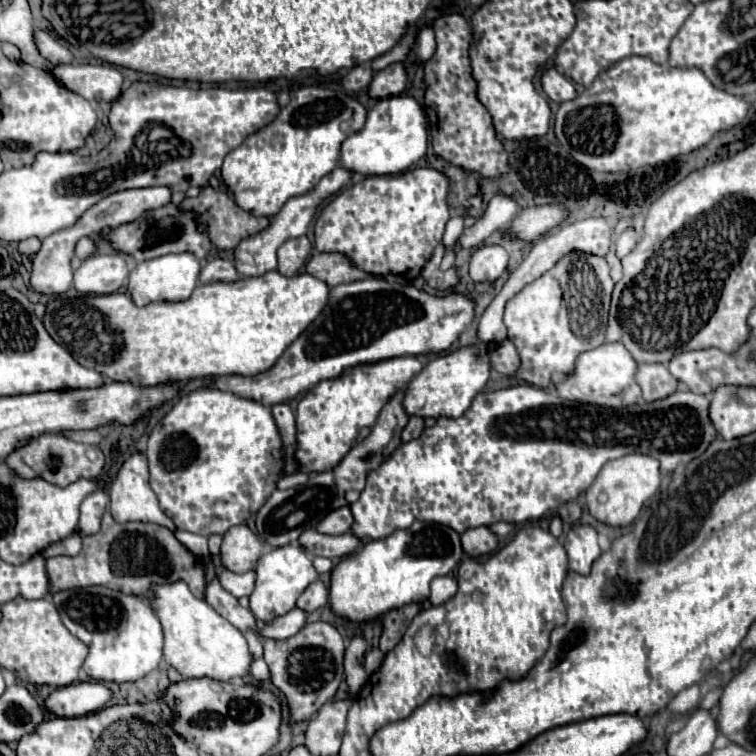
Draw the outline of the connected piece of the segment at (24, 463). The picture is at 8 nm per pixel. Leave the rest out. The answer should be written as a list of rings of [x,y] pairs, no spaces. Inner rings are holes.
[[[45,433],[37,439],[31,439],[27,445],[23,445],[21,449],[13,451],[7,457],[7,465],[25,479],[33,479],[33,477],[47,477],[49,483],[57,485],[57,487],[65,487],[71,485],[73,481],[77,481],[77,467],[79,467],[79,479],[95,479],[101,475],[103,467],[105,467],[105,455],[97,445],[83,445],[83,443],[75,443],[63,435],[55,435],[55,433]]]

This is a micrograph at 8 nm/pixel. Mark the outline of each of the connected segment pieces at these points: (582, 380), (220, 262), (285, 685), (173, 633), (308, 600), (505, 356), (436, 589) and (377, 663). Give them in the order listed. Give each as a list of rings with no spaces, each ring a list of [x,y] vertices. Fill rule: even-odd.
[[[621,341],[617,343],[603,343],[597,349],[585,351],[579,355],[575,373],[571,377],[565,377],[555,383],[555,389],[561,397],[569,401],[581,401],[581,403],[591,403],[597,407],[607,407],[607,409],[621,409],[627,405],[635,405],[641,399],[641,387],[635,381],[639,363],[633,361],[633,355]]]
[[[213,259],[203,265],[199,273],[201,283],[213,283],[213,281],[237,281],[239,273],[235,271],[233,263],[227,259]]]
[[[323,621],[307,623],[297,635],[285,641],[273,641],[263,637],[259,637],[259,641],[265,647],[263,659],[269,665],[271,681],[277,689],[285,693],[293,721],[309,719],[315,711],[321,709],[321,705],[335,699],[335,693],[343,681],[345,643],[333,625]]]
[[[183,581],[153,585],[151,607],[155,609],[165,635],[163,659],[183,677],[229,681],[233,677],[243,677],[249,671],[251,653],[243,633],[235,629],[225,617],[221,617],[205,599],[197,599]]]
[[[321,581],[311,583],[297,599],[297,607],[305,609],[307,613],[313,613],[315,609],[323,607],[327,603],[327,585],[323,585]]]
[[[507,339],[501,341],[501,343],[493,349],[491,361],[493,361],[493,369],[499,371],[499,373],[503,373],[503,375],[511,375],[511,373],[515,373],[517,367],[519,367],[519,355],[517,355],[513,343],[507,341]]]
[[[443,575],[443,577],[435,577],[431,581],[431,605],[441,605],[445,601],[449,601],[453,595],[457,593],[457,581],[451,575]]]
[[[371,649],[367,655],[365,655],[365,671],[371,675],[373,671],[377,671],[379,667],[381,667],[381,661],[383,661],[383,653],[381,653],[381,649]]]

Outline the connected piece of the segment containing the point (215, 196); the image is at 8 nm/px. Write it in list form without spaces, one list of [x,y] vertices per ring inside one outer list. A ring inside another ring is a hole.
[[[203,187],[199,191],[197,197],[187,197],[183,203],[181,203],[181,209],[189,209],[189,211],[197,211],[199,213],[199,221],[201,221],[201,227],[207,229],[209,233],[209,239],[215,247],[227,251],[227,249],[235,249],[237,243],[241,239],[247,239],[249,235],[255,235],[257,231],[265,229],[269,225],[269,219],[267,217],[253,217],[249,213],[245,213],[237,203],[235,199],[227,193],[227,191],[221,191],[221,189],[213,189],[213,187]]]

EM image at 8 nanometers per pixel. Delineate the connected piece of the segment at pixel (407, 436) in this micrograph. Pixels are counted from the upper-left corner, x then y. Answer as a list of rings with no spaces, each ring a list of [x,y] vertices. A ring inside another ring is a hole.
[[[411,417],[409,423],[405,425],[405,429],[401,431],[401,443],[407,443],[411,439],[417,439],[423,431],[423,419],[421,417]]]

